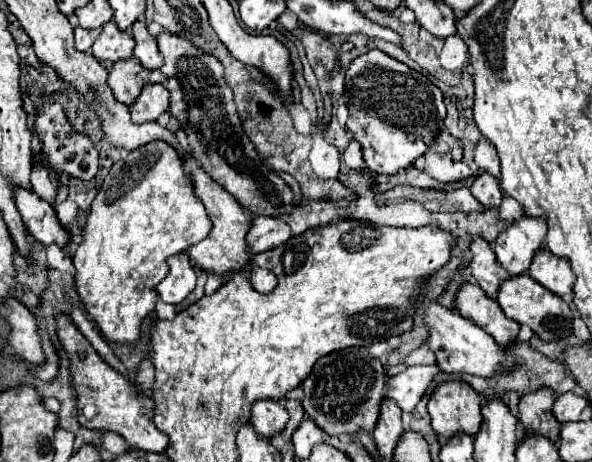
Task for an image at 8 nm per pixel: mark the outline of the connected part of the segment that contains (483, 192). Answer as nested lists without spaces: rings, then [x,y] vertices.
[[[482,173],[474,179],[472,187],[470,187],[472,195],[484,205],[484,207],[498,207],[502,203],[502,191],[500,191],[500,185],[498,185],[498,179],[488,175],[488,173]]]

